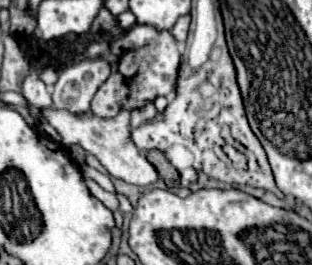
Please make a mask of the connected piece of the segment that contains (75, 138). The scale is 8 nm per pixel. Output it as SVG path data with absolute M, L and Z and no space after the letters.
M50 107L50 109L40 109L40 115L62 135L64 145L74 145L74 143L80 145L84 151L92 153L108 169L112 177L118 177L134 185L150 185L156 181L154 165L146 159L144 153L140 153L136 147L130 147L130 143L126 143L126 135L130 133L130 113L126 109L120 109L118 115L114 117L98 117L92 111L72 113Z

